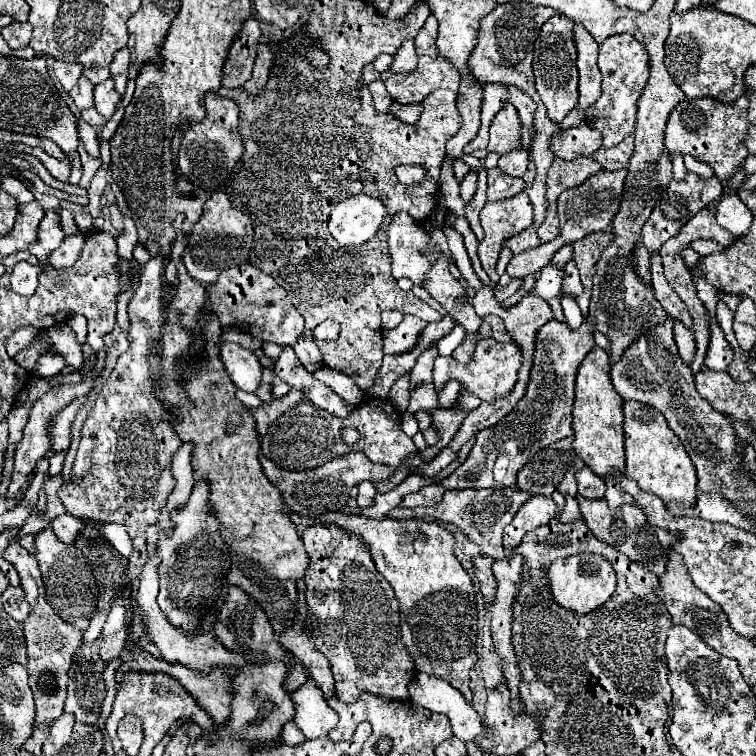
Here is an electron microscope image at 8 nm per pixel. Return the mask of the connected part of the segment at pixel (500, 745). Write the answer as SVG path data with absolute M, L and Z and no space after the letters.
M501 683L497 685L493 691L489 691L489 697L487 697L487 705L485 705L485 715L483 715L483 723L487 727L493 729L491 735L487 737L477 737L475 743L483 749L483 751L489 751L489 753L495 753L495 755L515 755L519 751L523 751L525 747L533 745L535 741L541 739L541 719L543 715L541 713L535 713L531 715L523 703L521 703L521 711L519 715L511 715L511 699L509 699L509 691L507 691L507 685Z

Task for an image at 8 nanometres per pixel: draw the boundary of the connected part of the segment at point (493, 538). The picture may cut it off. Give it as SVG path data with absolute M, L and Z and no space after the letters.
M467 488L461 491L459 497L453 497L453 499L445 499L445 493L443 493L443 499L433 505L433 507L415 507L415 509L403 509L403 507L397 507L393 509L389 515L391 517L399 517L399 519L405 519L405 517L421 517L421 519L435 519L435 521L443 521L443 523L453 523L457 525L471 541L475 541L477 545L481 545L483 549L483 555L489 555L489 557L495 557L495 559L505 559L505 549L501 545L501 535L503 535L503 527L507 523L511 523L513 515L519 511L519 507L529 499L531 495L529 493L523 493L521 489L503 489L503 488Z

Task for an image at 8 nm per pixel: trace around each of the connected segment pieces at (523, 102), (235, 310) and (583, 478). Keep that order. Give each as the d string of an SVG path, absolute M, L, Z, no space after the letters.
M513 89L513 105L517 107L519 111L519 117L521 117L521 123L523 123L523 149L527 149L529 145L529 125L533 121L533 113L535 113L535 101L523 93L521 89Z
M251 263L231 267L219 275L219 279L209 287L209 307L219 317L221 325L241 327L247 333L263 341L273 341L277 345L293 345L303 333L303 317L297 307L291 303L291 297L279 283L263 273Z
M589 467L581 469L575 477L577 477L581 495L585 495L587 499L603 499L603 495L605 495L605 479L603 477L597 477Z

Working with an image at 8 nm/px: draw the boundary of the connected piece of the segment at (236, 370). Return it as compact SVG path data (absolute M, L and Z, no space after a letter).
M223 343L221 345L221 357L227 367L227 373L231 381L247 393L255 393L261 385L261 373L263 365L259 363L257 355L237 343Z

